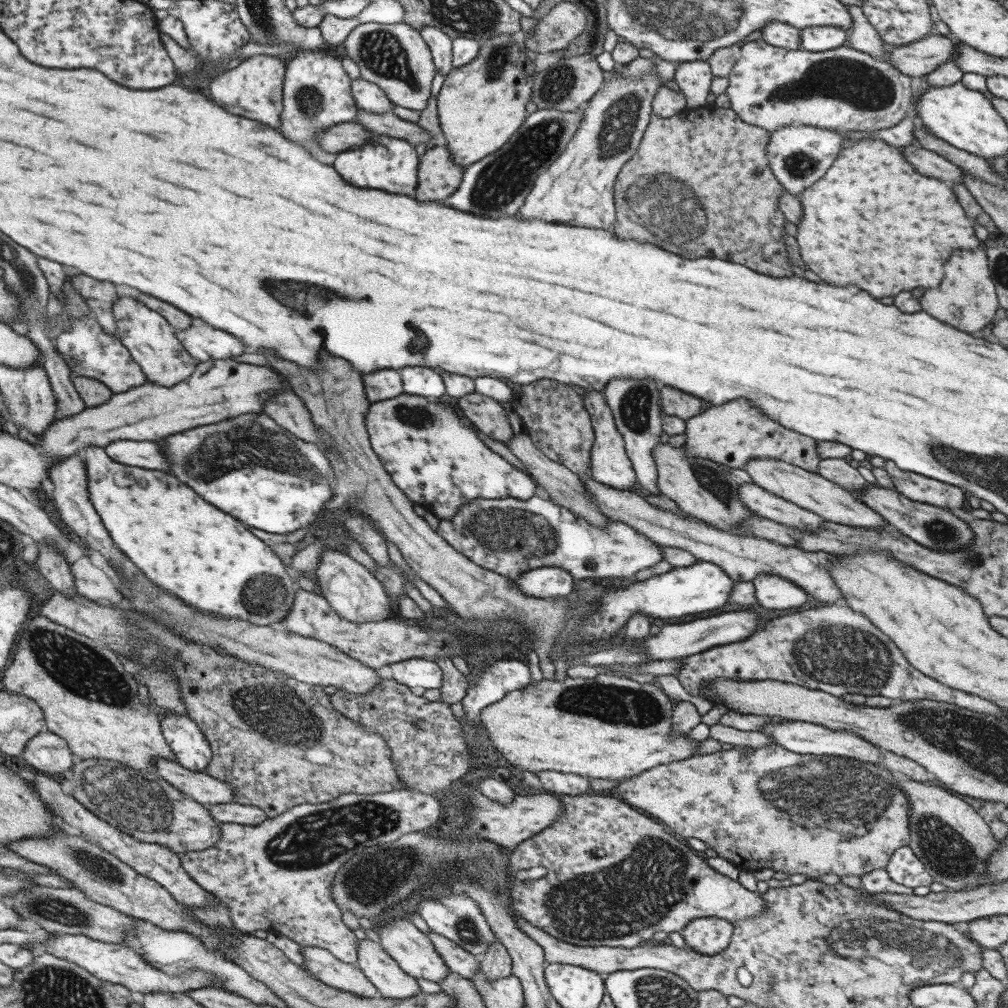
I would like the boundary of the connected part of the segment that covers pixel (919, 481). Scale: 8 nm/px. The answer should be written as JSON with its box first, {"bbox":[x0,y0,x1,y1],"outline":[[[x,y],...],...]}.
{"bbox":[882,461,965,509],"outline":[[[885,461],[882,470],[891,478],[894,490],[909,501],[942,509],[961,508],[965,502],[965,494],[955,486],[945,485],[920,474],[898,470],[890,461]]]}

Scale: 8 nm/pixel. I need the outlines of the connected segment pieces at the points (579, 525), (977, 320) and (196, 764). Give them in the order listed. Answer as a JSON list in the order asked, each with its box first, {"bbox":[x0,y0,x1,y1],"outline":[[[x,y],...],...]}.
[{"bbox":[435,493,661,580],"outline":[[[541,493],[534,495],[527,501],[517,501],[513,498],[483,499],[479,498],[471,503],[463,504],[451,521],[439,521],[435,530],[449,546],[459,554],[471,560],[473,564],[483,569],[497,572],[511,580],[519,573],[529,569],[552,566],[565,570],[572,575],[573,580],[581,578],[629,578],[642,568],[657,564],[661,560],[661,545],[650,541],[643,534],[621,522],[610,522],[605,529],[591,527],[585,520],[577,519],[563,506],[551,503]]]},{"bbox":[919,248,998,332],"outline":[[[981,248],[973,250],[953,250],[949,260],[943,264],[943,280],[935,290],[927,290],[919,302],[921,310],[929,316],[945,322],[949,326],[957,326],[961,332],[982,330],[988,323],[994,321],[998,300],[989,278],[988,259]]]},{"bbox":[160,712,212,772],"outline":[[[170,712],[161,718],[160,732],[177,764],[187,770],[204,772],[212,757],[211,748],[193,719]]]}]

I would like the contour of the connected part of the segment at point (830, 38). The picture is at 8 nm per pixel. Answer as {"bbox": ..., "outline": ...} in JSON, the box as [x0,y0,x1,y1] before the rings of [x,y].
{"bbox":[799,26,845,52],"outline":[[[810,26],[799,29],[800,49],[808,52],[823,52],[841,46],[845,30],[835,26]]]}

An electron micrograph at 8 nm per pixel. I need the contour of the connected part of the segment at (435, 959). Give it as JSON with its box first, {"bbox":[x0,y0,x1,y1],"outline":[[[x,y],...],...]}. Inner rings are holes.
{"bbox":[375,918,450,983],"outline":[[[394,918],[393,920],[377,924],[375,930],[379,936],[380,948],[397,964],[397,967],[410,978],[427,980],[438,983],[446,978],[450,971],[434,950],[432,943],[428,940],[427,934],[422,934],[408,920]]]}

